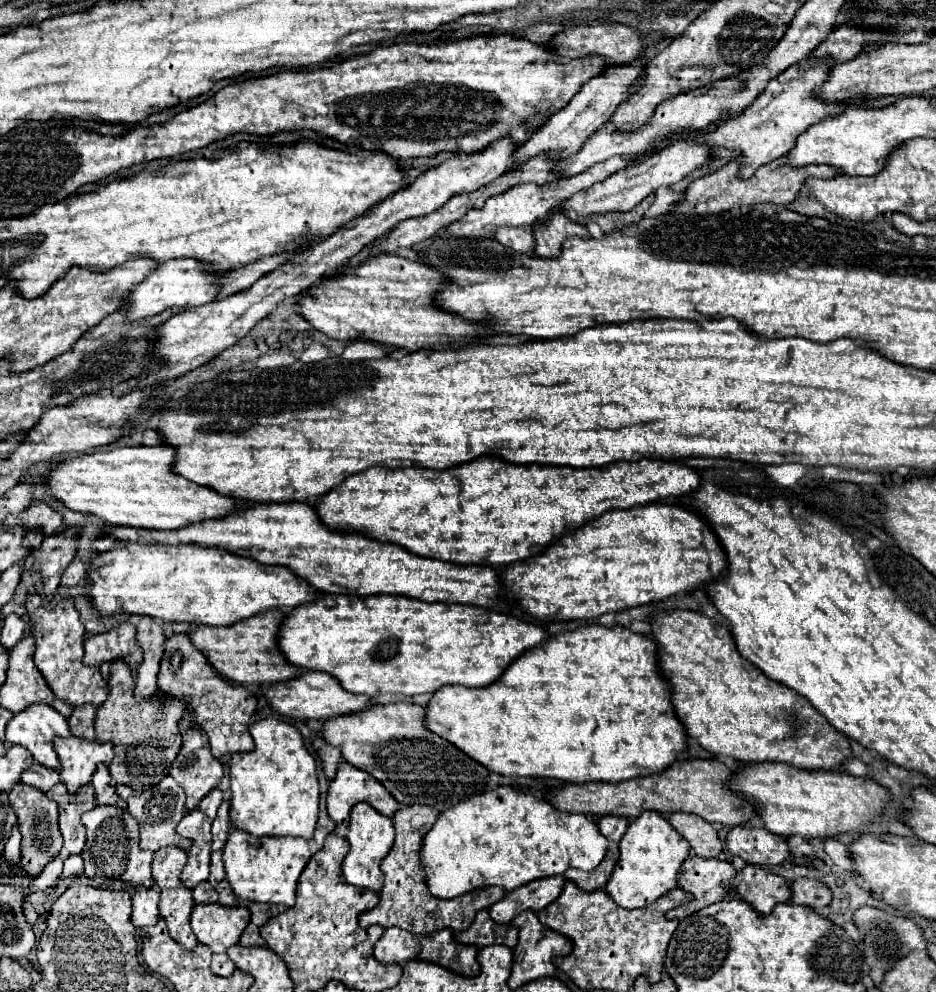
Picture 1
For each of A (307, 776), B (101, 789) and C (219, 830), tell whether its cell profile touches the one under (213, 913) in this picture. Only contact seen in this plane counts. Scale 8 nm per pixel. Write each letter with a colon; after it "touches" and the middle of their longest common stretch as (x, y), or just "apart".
A: apart
B: apart
C: apart

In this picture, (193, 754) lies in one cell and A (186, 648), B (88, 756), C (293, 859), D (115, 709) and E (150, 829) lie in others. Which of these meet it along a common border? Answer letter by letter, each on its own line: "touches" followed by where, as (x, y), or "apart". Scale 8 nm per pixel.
A: touches (204, 733)
B: apart
C: apart
D: touches (181, 741)
E: touches (182, 789)

